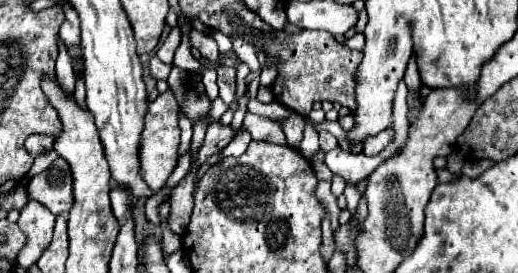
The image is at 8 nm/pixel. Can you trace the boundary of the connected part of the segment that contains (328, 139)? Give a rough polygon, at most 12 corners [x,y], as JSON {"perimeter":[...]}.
{"perimeter":[[319,130],[321,150],[337,148],[337,138],[327,130]]}

